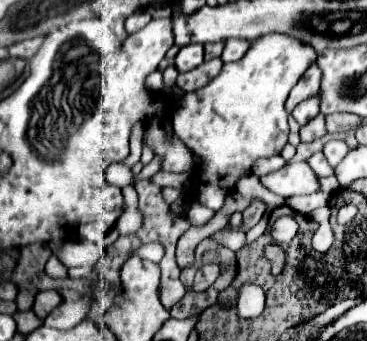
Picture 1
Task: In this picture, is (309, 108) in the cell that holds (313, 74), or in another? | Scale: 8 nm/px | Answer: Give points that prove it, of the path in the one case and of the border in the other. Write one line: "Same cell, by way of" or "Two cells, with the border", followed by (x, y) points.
Two cells, with the border (290, 113), (298, 103), (313, 97), (320, 91)

